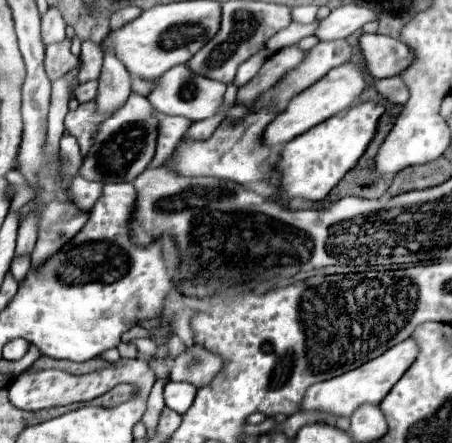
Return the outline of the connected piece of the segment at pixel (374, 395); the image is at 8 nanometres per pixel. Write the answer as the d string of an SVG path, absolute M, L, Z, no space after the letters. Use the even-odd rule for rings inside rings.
M406 339L398 345L394 345L392 349L388 349L384 355L380 355L340 377L334 377L330 381L322 381L322 383L308 387L304 401L300 405L300 411L324 411L324 413L330 413L336 417L350 417L356 411L356 407L360 407L364 403L378 405L388 395L392 385L404 375L408 365L412 365L414 359L416 359L416 343L412 339Z

